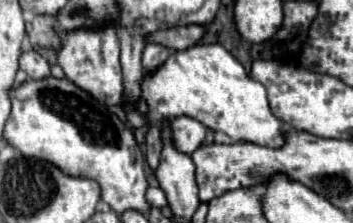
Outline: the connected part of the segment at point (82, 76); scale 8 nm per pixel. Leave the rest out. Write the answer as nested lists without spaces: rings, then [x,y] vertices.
[[[103,28],[101,32],[77,30],[63,36],[63,48],[59,50],[59,66],[65,70],[65,76],[77,84],[81,90],[89,92],[93,98],[119,106],[123,102],[123,82],[119,66],[119,40],[115,28]]]

